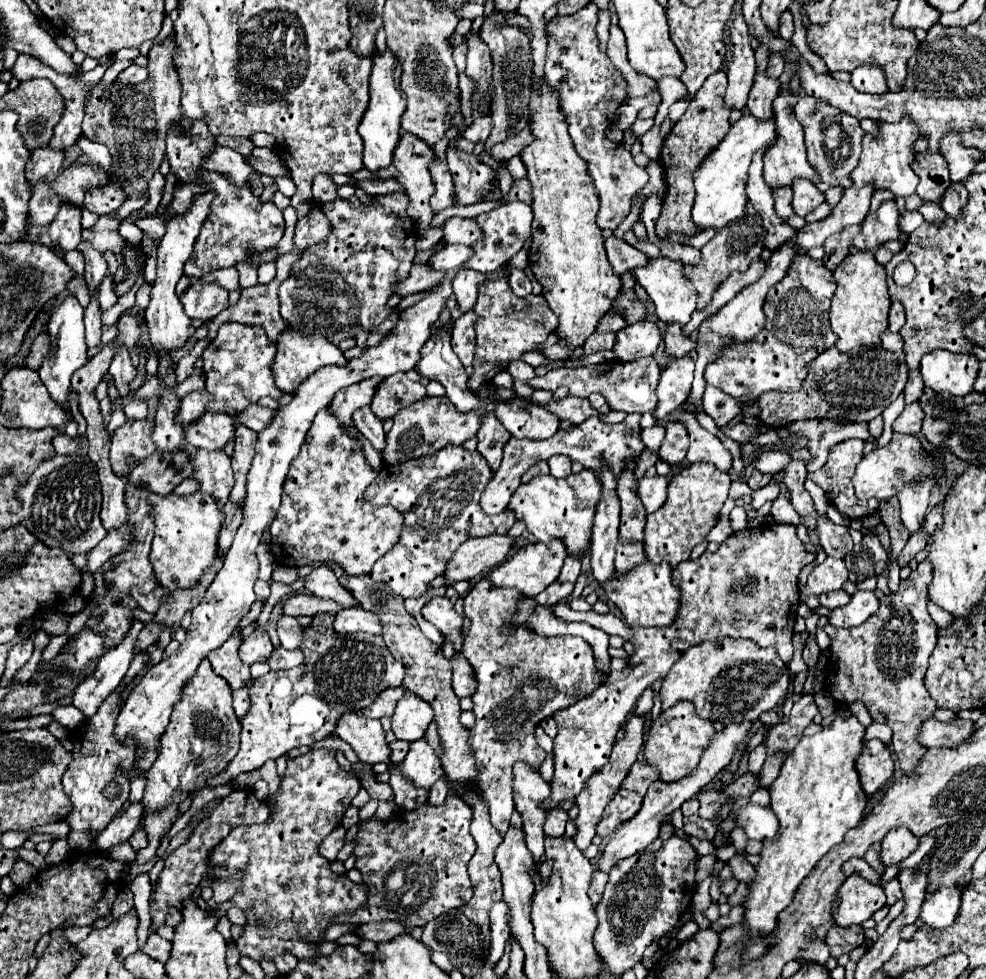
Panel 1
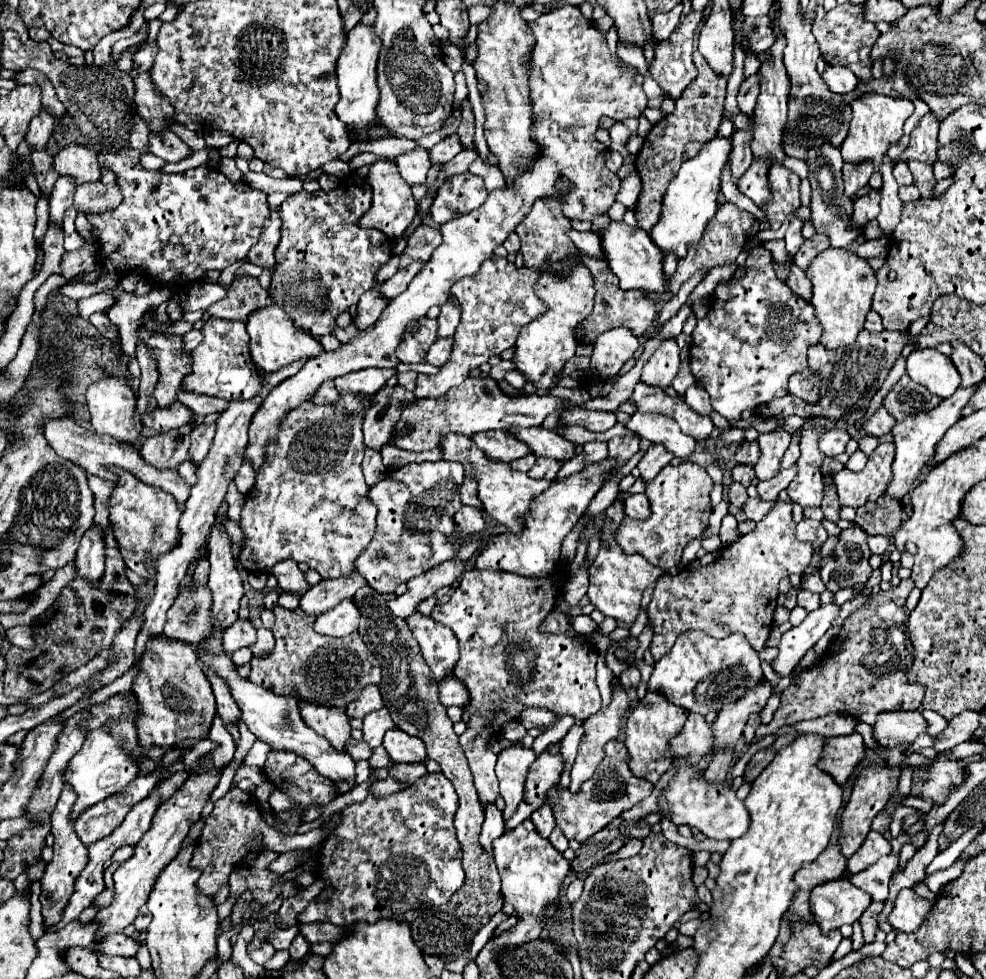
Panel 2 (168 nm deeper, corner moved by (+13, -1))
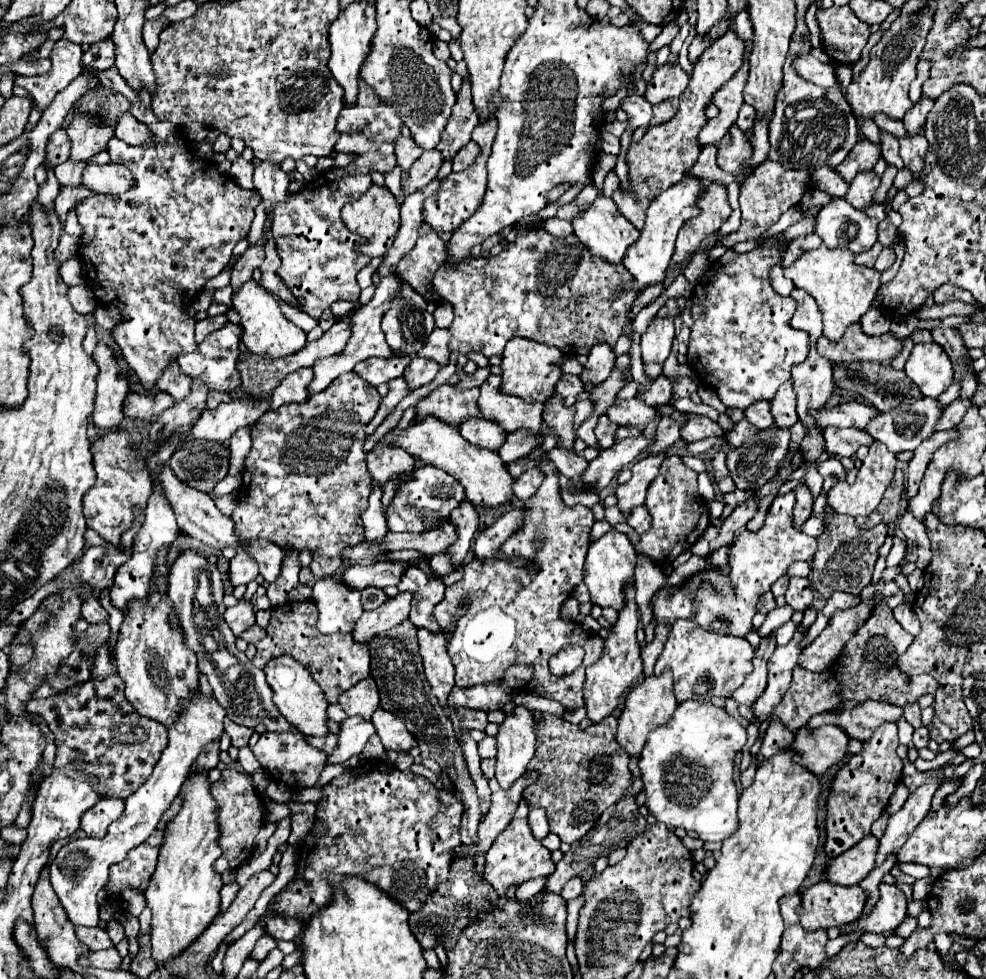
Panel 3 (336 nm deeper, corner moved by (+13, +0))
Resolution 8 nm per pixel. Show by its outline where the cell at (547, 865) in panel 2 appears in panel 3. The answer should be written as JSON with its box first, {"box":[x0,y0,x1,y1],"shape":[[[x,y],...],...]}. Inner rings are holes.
{"box":[484,800,556,898],"shape":[[[522,800],[516,816],[512,820],[512,824],[494,840],[492,848],[486,854],[486,870],[484,870],[484,878],[494,886],[496,894],[500,898],[506,896],[506,890],[510,886],[518,886],[520,882],[532,880],[532,878],[548,878],[554,872],[556,864],[552,862],[550,850],[542,846],[542,842],[538,842],[532,836],[532,830],[528,826],[528,802]]]}

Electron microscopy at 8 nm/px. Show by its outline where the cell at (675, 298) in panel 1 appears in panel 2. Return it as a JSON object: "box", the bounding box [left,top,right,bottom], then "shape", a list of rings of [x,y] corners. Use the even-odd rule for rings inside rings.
{"box":[598,221,666,293],"shape":[[[610,221],[610,225],[602,229],[598,235],[600,235],[604,259],[610,271],[620,279],[622,289],[646,289],[650,293],[666,291],[666,281],[662,273],[664,257],[660,255],[660,249],[652,243],[652,239],[644,229],[630,227],[624,221]]]}

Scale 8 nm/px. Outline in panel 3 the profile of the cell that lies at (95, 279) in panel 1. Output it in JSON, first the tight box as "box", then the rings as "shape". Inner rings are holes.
{"box":[54,186,90,230],"shape":[[[84,186],[62,188],[62,190],[60,190],[54,206],[56,206],[56,214],[58,214],[58,218],[60,218],[62,230],[64,230],[64,226],[66,226],[66,214],[68,214],[70,210],[74,210],[74,208],[76,208],[84,198],[88,198],[88,196],[90,196],[90,192],[88,192],[88,188],[84,188]]]}

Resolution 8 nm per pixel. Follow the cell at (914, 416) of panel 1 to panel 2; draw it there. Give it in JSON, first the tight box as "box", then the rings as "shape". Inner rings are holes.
{"box":[862,407,896,437],"shape":[[[880,407],[870,419],[866,419],[864,423],[862,423],[862,429],[870,435],[874,435],[874,437],[884,437],[886,433],[890,433],[890,429],[894,427],[894,423],[896,423],[896,419],[892,417],[892,415],[888,415],[888,411],[884,409],[884,407]]]}

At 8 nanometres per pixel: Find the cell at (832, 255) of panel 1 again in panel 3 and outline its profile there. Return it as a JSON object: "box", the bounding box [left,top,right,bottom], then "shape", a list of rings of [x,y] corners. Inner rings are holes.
{"box":[782,234,822,266],"shape":[[[806,234],[806,236],[800,236],[800,238],[792,240],[790,246],[788,246],[788,250],[786,250],[786,254],[784,254],[784,258],[782,258],[782,264],[784,266],[794,264],[804,252],[818,248],[820,244],[822,244],[822,240],[816,234]]]}

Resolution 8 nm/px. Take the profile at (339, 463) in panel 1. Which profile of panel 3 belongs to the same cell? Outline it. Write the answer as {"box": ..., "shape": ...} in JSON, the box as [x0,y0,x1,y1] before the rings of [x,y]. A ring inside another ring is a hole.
{"box":[230,374,380,586],"shape":[[[344,374],[336,378],[326,390],[314,394],[308,402],[284,404],[278,410],[266,412],[252,428],[252,450],[246,456],[242,486],[238,494],[238,506],[232,512],[234,532],[240,540],[236,546],[236,556],[230,560],[230,582],[232,586],[248,584],[258,576],[258,564],[248,554],[250,540],[270,540],[280,548],[292,548],[302,552],[308,548],[312,552],[310,570],[314,578],[324,578],[336,574],[342,564],[342,552],[364,542],[364,522],[362,514],[368,508],[370,496],[370,472],[364,464],[364,442],[366,424],[374,418],[380,406],[380,394],[366,380],[358,376]]]}

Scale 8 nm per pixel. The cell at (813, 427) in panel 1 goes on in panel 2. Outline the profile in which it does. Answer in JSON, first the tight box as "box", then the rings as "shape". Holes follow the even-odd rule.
{"box":[756,465,796,501],"shape":[[[796,465],[790,467],[790,469],[780,471],[780,475],[772,477],[772,479],[768,479],[768,481],[760,481],[760,483],[756,485],[758,497],[760,497],[762,501],[776,501],[776,499],[778,499],[778,493],[780,493],[782,489],[786,489],[788,483],[790,483],[794,477],[796,477]]]}

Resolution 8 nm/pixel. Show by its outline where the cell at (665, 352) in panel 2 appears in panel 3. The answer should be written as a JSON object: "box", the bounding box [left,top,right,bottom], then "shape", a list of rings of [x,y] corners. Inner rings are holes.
{"box":[642,316,674,364],"shape":[[[670,316],[652,320],[646,334],[642,336],[644,364],[652,364],[652,362],[664,364],[672,352],[672,340],[674,340],[674,320]]]}

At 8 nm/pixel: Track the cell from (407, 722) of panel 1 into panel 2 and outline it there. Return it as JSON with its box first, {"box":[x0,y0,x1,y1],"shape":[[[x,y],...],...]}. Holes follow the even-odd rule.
{"box":[362,707,392,747],"shape":[[[382,707],[376,713],[368,713],[368,717],[362,719],[362,739],[370,745],[370,747],[378,747],[382,745],[382,737],[388,729],[392,729],[392,717],[388,715],[388,709]]]}

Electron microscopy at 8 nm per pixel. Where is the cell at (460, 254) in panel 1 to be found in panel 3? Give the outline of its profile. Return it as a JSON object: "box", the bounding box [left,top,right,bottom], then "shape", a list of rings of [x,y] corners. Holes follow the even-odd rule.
{"box":[310,274,402,394],"shape":[[[392,274],[392,276],[386,276],[386,278],[378,284],[374,298],[372,298],[366,306],[360,306],[358,312],[352,316],[352,340],[348,340],[348,344],[346,344],[346,348],[342,350],[342,354],[340,354],[340,356],[332,356],[332,358],[328,358],[328,360],[318,360],[318,362],[312,366],[312,370],[314,370],[314,380],[312,380],[312,384],[310,384],[310,392],[312,392],[312,394],[324,390],[334,378],[338,378],[338,376],[342,376],[342,374],[346,374],[346,372],[352,372],[352,368],[354,368],[358,362],[362,362],[362,360],[370,357],[390,358],[390,356],[392,356],[392,350],[386,340],[384,340],[384,332],[382,332],[380,326],[382,326],[382,316],[386,314],[386,310],[390,310],[392,302],[400,296],[400,292],[402,292],[402,282],[400,282],[394,274]]]}

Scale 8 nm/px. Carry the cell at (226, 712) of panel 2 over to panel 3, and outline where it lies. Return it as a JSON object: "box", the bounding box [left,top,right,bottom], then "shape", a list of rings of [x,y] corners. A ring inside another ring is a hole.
{"box":[224,718,254,748],"shape":[[[230,718],[224,722],[224,730],[226,730],[226,734],[232,738],[232,746],[238,746],[238,748],[246,746],[246,744],[248,744],[248,740],[250,740],[250,736],[254,734],[254,730],[252,730],[252,728],[240,726],[240,724],[232,722]]]}

